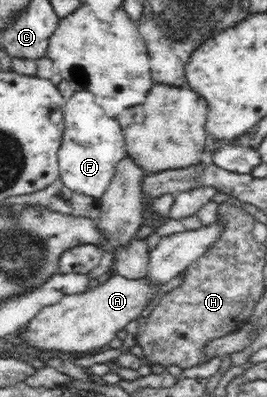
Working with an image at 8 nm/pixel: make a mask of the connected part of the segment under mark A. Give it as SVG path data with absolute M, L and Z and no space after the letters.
M110 273L94 284L88 292L63 296L60 302L45 306L27 324L26 328L16 336L18 344L40 352L66 352L66 354L90 354L102 346L109 344L120 330L124 329L131 320L139 320L140 314L160 286L151 286L147 278L132 280L117 273Z

